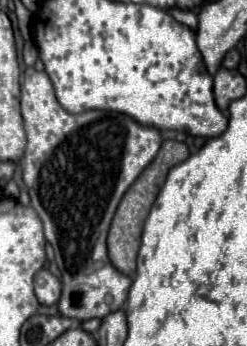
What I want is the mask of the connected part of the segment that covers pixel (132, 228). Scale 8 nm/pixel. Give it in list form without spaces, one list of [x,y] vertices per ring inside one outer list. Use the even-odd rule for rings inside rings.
[[[166,139],[162,141],[160,145],[160,151],[158,155],[154,157],[154,161],[140,173],[140,177],[132,183],[132,187],[124,193],[118,209],[116,209],[116,215],[112,219],[112,225],[110,225],[110,233],[108,233],[108,257],[110,257],[110,263],[124,275],[130,275],[134,277],[136,273],[136,255],[138,255],[138,247],[140,247],[140,235],[142,235],[142,227],[144,227],[144,221],[156,201],[156,195],[160,191],[160,187],[164,185],[166,181],[166,175],[168,171],[182,163],[186,157],[190,155],[188,147],[180,141],[174,141],[174,139]]]

